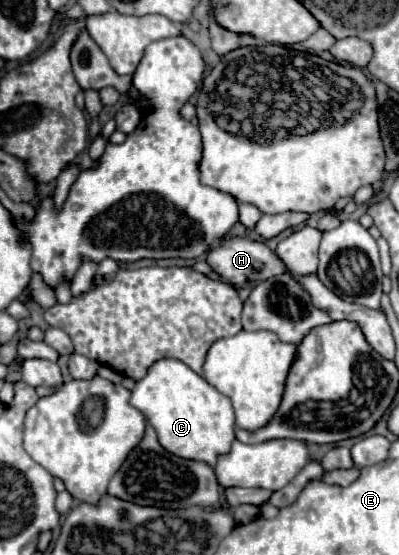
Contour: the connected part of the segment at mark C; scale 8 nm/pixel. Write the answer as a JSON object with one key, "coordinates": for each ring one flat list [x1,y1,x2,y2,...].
{"coordinates":[[157,360,149,368,147,376,131,390,131,404,147,416,149,424,157,432,159,444,163,444,163,448,175,456,205,462,215,468,215,460,223,452,231,450,235,440,235,416,231,400,207,384,203,376,195,374,181,360]]}

